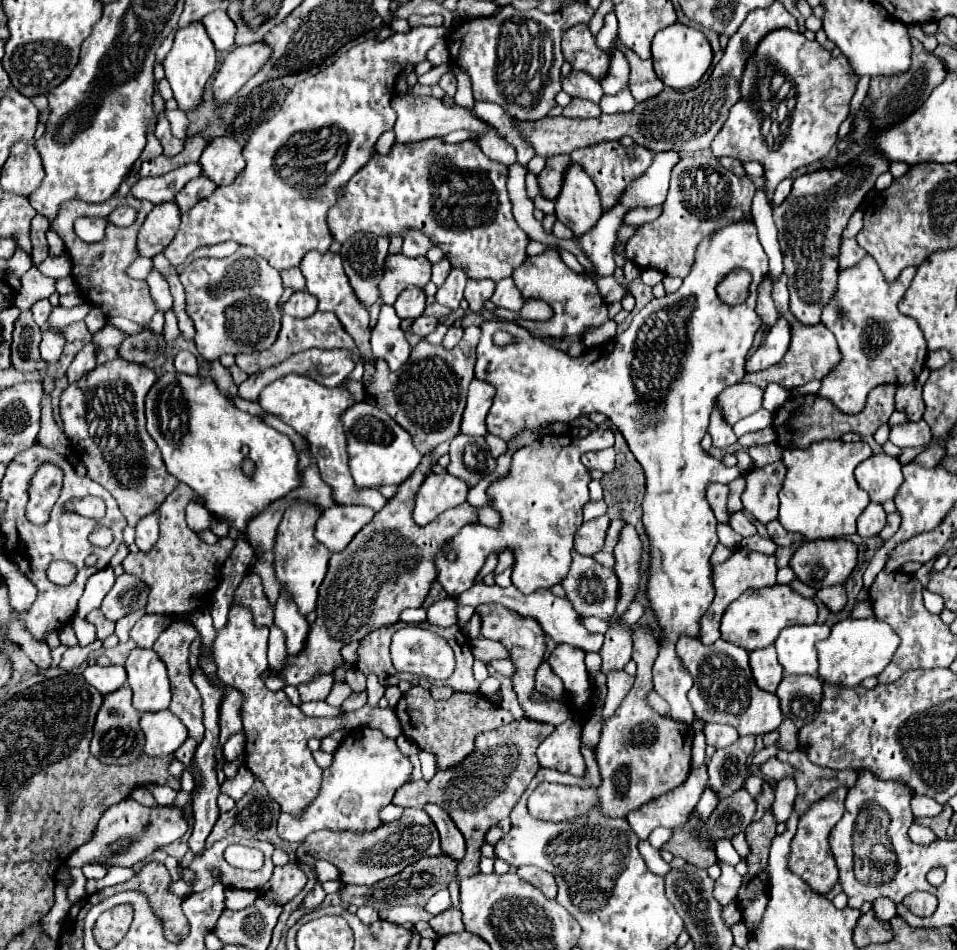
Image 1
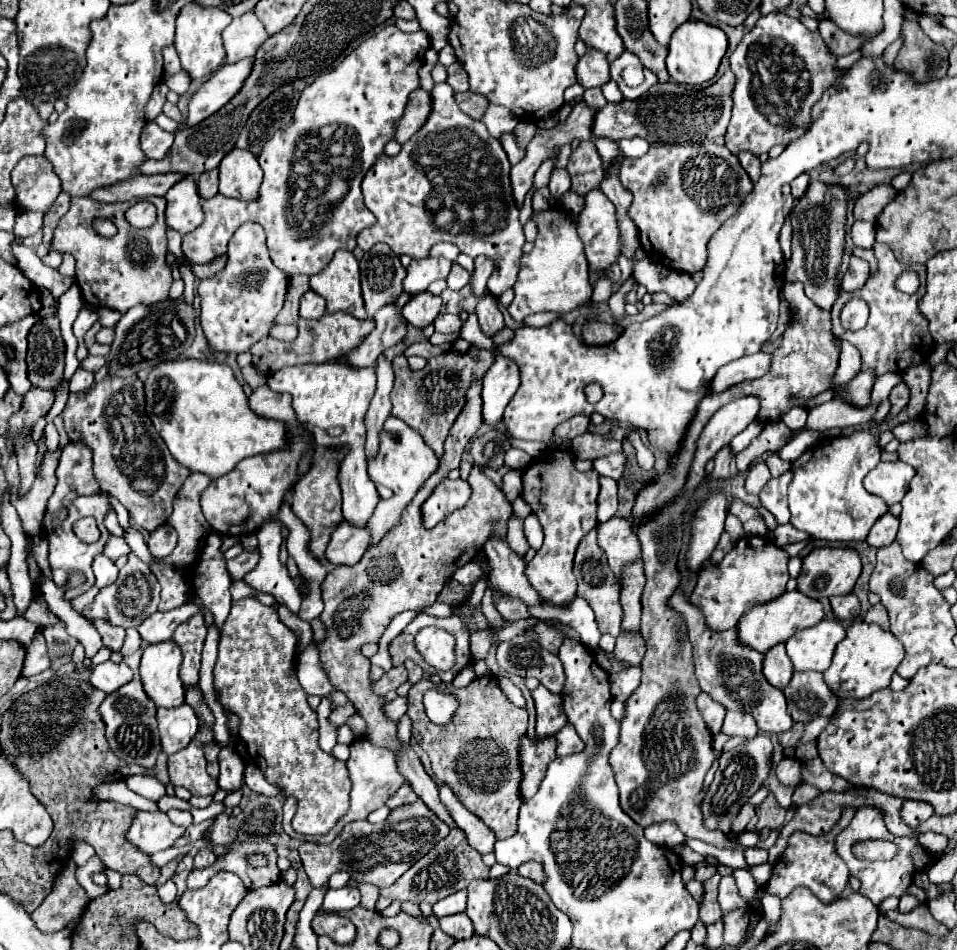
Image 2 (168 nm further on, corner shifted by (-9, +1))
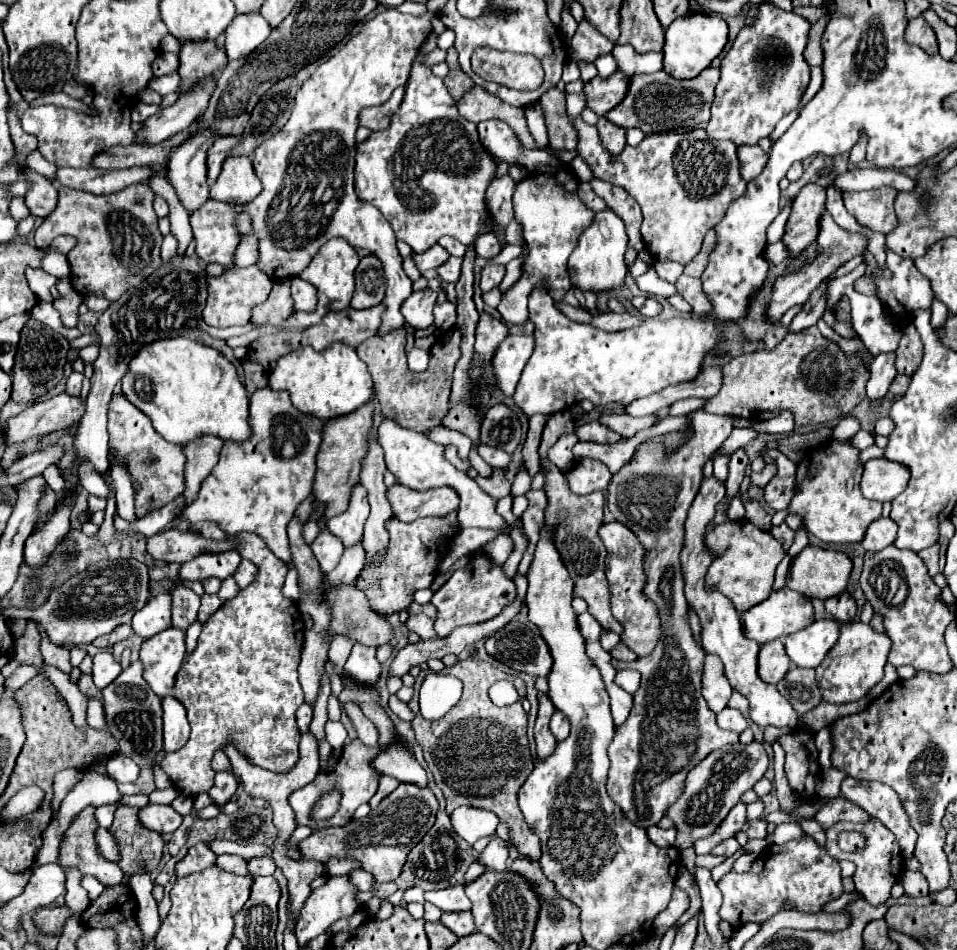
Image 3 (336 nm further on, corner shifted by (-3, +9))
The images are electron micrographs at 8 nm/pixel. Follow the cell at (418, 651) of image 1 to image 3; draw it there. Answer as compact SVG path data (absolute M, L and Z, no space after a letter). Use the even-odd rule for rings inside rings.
M473 556L469 564L461 570L457 570L443 586L434 593L431 603L437 610L437 620L435 620L435 632L437 634L451 634L459 626L467 624L479 624L495 618L499 612L503 612L505 604L511 604L515 600L515 584L513 580L505 578L501 572L501 566L491 564L483 556ZM463 578L473 578L473 580L463 580Z

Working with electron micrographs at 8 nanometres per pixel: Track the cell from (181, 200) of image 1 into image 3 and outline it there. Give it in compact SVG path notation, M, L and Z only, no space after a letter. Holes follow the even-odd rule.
M223 136L223 138L217 138L213 142L213 146L209 148L207 152L207 184L213 186L219 172L221 172L221 164L223 160L229 156L231 148L239 144L239 138L237 136Z

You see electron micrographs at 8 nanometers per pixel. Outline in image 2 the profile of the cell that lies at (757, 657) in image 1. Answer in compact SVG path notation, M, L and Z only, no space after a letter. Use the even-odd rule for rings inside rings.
M777 644L765 654L763 674L765 674L767 682L779 690L783 690L789 684L789 680L793 676L793 666L785 652L785 644Z

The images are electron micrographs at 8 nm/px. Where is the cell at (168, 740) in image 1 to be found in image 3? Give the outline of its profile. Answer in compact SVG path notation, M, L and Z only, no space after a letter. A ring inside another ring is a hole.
M165 696L163 702L163 748L165 752L175 752L189 738L189 722L185 716L185 708L173 696Z

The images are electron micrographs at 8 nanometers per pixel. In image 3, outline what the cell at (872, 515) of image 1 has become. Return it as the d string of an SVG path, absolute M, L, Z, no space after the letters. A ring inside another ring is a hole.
M879 516L879 520L875 520L867 532L865 532L865 538L863 538L863 548L865 550L871 550L871 552L879 552L883 548L887 548L889 544L893 544L897 536L897 524L895 520L891 518L885 518L885 516Z

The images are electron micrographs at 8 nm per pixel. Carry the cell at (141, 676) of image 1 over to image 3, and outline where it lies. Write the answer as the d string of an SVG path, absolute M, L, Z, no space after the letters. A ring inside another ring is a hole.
M167 628L141 644L139 658L143 662L143 678L151 690L165 698L171 694L175 676L185 658L185 632Z

